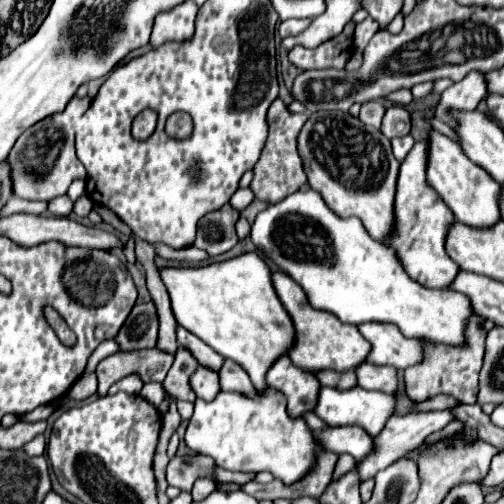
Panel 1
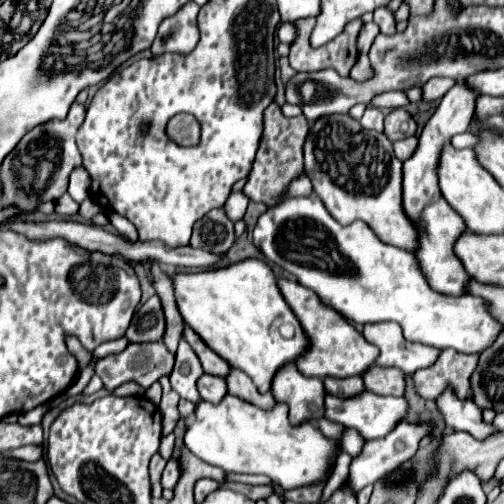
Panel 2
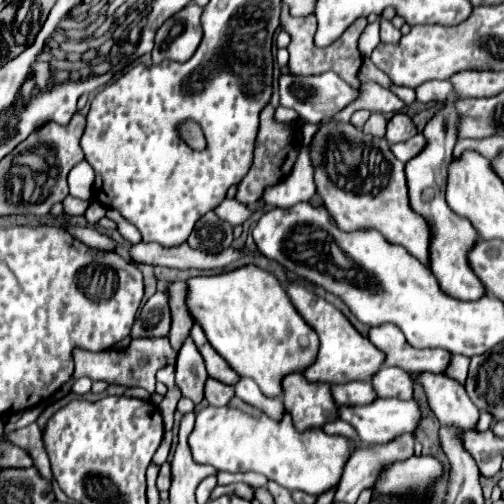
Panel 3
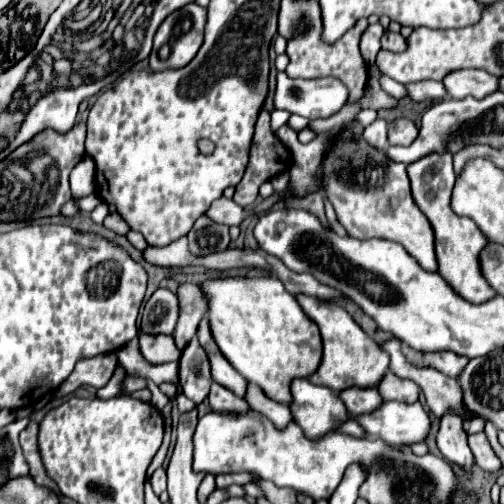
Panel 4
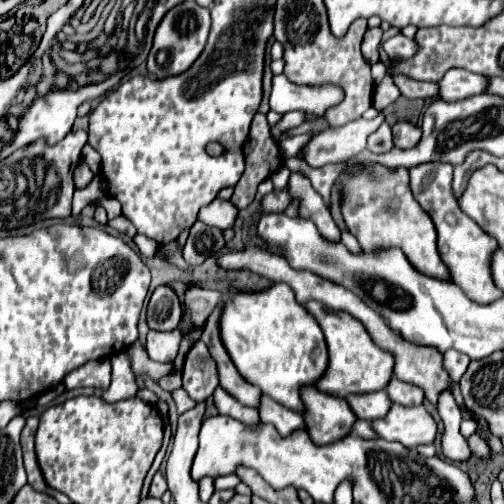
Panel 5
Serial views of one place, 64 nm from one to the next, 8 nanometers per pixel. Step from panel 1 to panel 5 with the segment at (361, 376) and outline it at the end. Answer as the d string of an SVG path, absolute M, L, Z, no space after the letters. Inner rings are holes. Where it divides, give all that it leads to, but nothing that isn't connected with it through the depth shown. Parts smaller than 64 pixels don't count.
M392 378L392 384L388 384L386 392L388 392L392 402L396 402L400 406L406 406L406 408L420 406L426 400L422 388L416 388L414 384L408 384L408 382L400 382L396 378Z

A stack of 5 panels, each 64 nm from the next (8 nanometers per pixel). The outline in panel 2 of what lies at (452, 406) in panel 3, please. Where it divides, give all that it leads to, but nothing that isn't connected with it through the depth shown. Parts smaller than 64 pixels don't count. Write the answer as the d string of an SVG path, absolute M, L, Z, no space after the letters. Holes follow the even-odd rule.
M446 386L442 390L442 394L436 398L436 406L444 418L444 424L454 430L470 432L476 438L484 438L496 432L492 424L482 422L482 410L476 408L472 400L458 398L452 386Z

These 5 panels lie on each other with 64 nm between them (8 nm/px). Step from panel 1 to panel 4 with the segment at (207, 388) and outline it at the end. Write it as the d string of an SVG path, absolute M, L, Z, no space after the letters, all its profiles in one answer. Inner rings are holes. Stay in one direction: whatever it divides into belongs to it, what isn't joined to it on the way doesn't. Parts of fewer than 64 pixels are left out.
M212 384L210 388L210 394L208 394L208 400L210 400L210 406L212 410L216 412L230 412L230 414L248 414L252 408L242 400L238 398L236 394L232 394L230 390L226 390L224 386L220 384Z

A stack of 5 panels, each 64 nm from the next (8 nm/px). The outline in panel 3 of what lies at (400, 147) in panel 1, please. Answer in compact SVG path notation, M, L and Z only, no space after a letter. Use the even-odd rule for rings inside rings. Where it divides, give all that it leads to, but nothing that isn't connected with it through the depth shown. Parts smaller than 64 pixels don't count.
M420 132L420 134L416 134L412 140L404 142L402 148L392 148L392 146L390 146L390 150L392 150L392 154L394 154L400 162L406 164L406 162L412 160L414 156L418 156L418 154L424 150L424 146L426 146L426 138L424 138L424 134Z

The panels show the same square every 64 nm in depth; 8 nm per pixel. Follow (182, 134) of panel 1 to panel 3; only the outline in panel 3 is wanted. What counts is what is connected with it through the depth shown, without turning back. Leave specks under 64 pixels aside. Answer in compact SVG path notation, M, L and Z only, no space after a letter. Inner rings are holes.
M184 128L184 140L188 140L188 144L192 144L192 148L196 150L204 150L206 148L206 140L204 134L198 128Z

